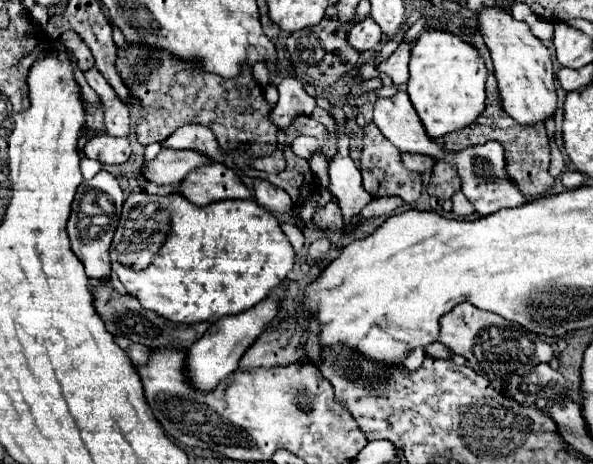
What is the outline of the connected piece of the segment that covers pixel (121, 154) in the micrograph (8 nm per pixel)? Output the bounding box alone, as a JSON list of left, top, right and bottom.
[84,136,132,164]

